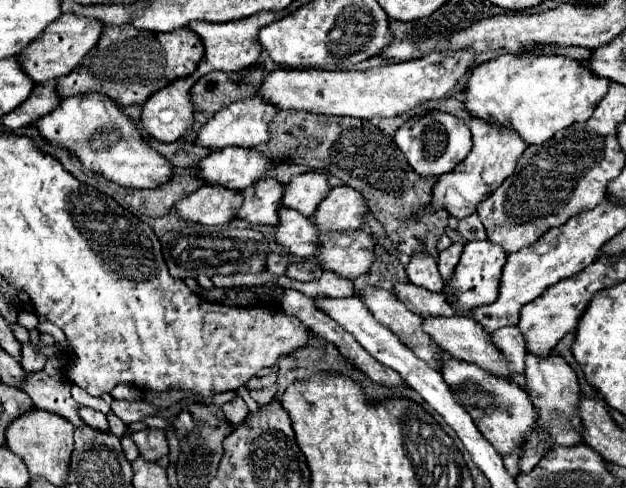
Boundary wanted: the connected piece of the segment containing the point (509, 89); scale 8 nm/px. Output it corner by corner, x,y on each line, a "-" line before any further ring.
503,54
471,70
463,104
471,118
513,130
525,144
543,144
555,132
589,120
607,88
609,80
593,76
581,62
565,56

